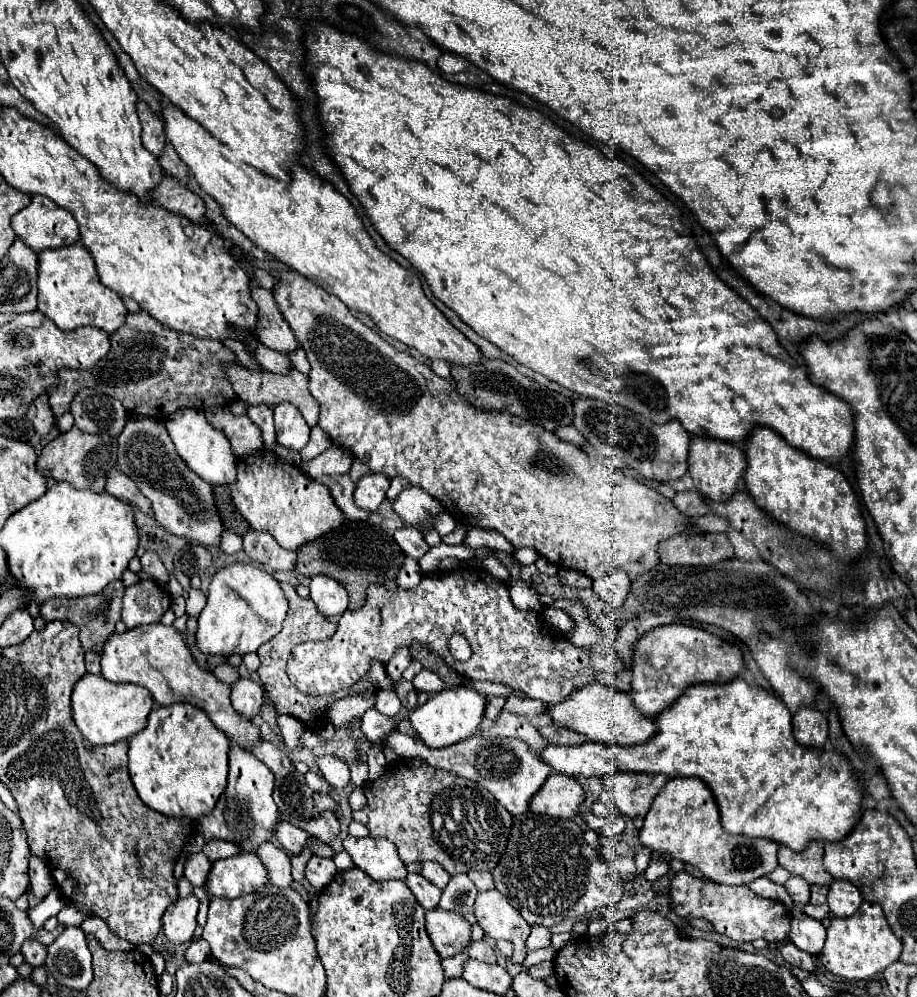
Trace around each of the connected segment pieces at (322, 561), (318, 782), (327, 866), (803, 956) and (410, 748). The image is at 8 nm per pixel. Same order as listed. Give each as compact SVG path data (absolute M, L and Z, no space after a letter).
M384 501L382 507L366 521L346 521L340 529L326 533L324 537L316 539L316 543L302 545L298 553L296 571L298 575L328 575L344 585L350 595L350 611L360 609L366 603L366 589L376 583L384 583L386 579L396 579L402 563L404 553L400 551L398 543L394 541L392 533L400 527L400 519L394 513L390 501Z
M310 771L308 775L310 775L310 783L308 783L308 785L310 785L310 789L312 789L312 791L316 791L316 793L326 793L326 795L334 791L334 787L332 787L326 779L318 777L314 771Z
M312 855L308 859L308 867L306 867L306 879L318 889L322 891L334 877L336 873L336 865L332 859L328 857L318 857L318 855Z
M786 943L786 945L780 949L780 953L782 953L782 957L786 959L786 963L790 963L790 965L798 965L798 967L804 967L804 969L808 969L808 971L814 969L812 957L810 957L808 953L796 949L792 943Z
M392 731L384 739L384 745L390 747L398 757L406 757L406 759L420 757L438 769L454 771L460 777L480 783L512 815L520 815L528 809L530 799L536 795L536 791L544 785L544 781L550 775L550 767L542 763L542 759L536 753L532 753L528 745L524 745L524 741L520 739L498 739L498 737L474 735L466 741L460 741L444 749L430 749L420 739L412 739L400 731Z

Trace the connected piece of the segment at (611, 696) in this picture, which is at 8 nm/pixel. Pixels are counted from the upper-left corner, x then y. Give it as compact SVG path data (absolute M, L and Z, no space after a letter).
M590 683L582 687L580 691L572 693L566 701L552 705L548 715L552 717L556 725L570 727L578 733L584 733L590 741L604 741L604 743L620 745L620 747L642 745L644 741L650 741L656 733L654 719L640 713L628 693L602 683Z

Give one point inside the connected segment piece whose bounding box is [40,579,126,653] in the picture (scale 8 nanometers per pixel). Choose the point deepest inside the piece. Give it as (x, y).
(96, 616)

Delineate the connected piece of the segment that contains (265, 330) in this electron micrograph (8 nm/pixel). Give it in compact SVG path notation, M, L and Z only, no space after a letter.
M262 287L252 289L252 299L260 307L258 315L258 339L262 345L276 349L280 353L294 351L298 347L296 337L292 329L288 327L288 321L280 315L280 309L276 307L276 301L272 299L270 291Z

